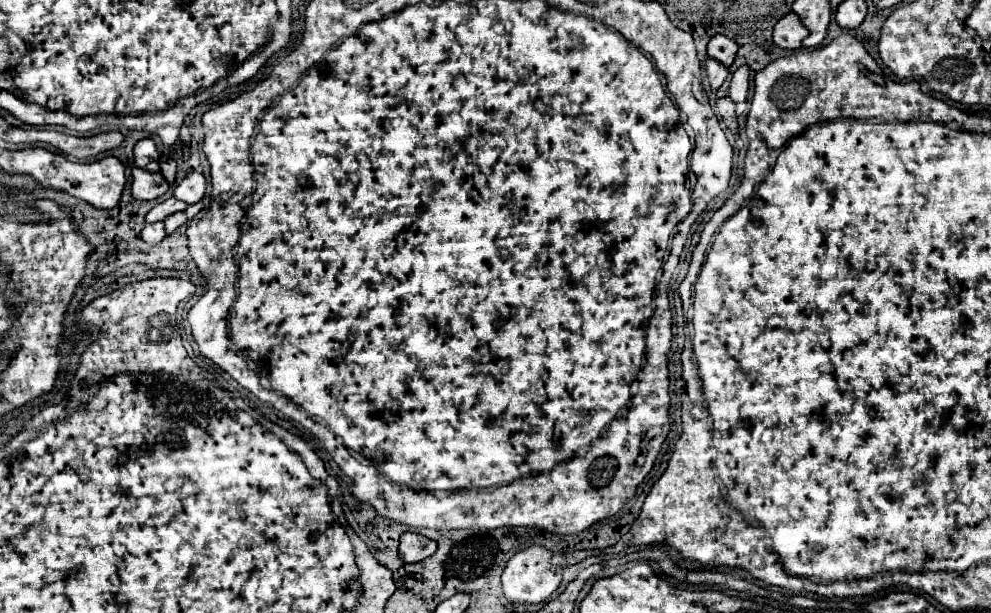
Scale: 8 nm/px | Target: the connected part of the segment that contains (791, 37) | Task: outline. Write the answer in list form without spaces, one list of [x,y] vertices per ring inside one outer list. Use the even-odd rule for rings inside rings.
[[[788,13],[774,27],[774,45],[782,47],[782,49],[800,49],[800,43],[806,35],[808,33],[806,33],[804,25],[800,23],[798,15]]]

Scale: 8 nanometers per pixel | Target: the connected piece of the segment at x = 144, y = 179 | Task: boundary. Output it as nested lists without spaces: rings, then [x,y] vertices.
[[[132,169],[132,197],[138,201],[150,201],[162,197],[170,185],[160,173],[150,173],[144,169]]]

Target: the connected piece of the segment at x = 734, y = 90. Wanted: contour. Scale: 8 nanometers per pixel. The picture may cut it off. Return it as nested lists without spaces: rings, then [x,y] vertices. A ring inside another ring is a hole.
[[[744,65],[744,67],[738,67],[732,75],[730,99],[734,103],[744,103],[748,97],[748,87],[750,87],[750,69]]]

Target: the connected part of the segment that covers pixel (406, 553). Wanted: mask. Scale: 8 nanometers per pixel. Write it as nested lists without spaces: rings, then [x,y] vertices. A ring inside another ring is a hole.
[[[404,533],[400,537],[400,559],[404,563],[418,563],[430,557],[436,551],[436,541],[418,535],[418,533]]]

